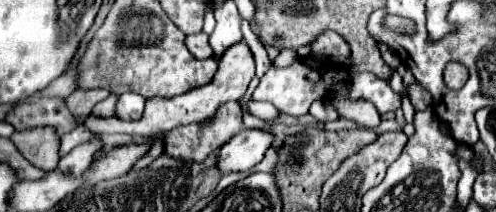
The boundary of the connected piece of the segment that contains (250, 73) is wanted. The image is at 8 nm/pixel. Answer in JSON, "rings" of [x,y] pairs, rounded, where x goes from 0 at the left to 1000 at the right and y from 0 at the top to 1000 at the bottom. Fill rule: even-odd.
{"rings":[[[484,193],[484,203],[472,203],[468,222],[460,222],[452,241],[452,259],[444,269],[444,316],[431,354],[431,382],[423,382],[419,401],[387,420],[387,429],[379,429],[371,448],[359,448],[359,458],[347,458],[347,467],[327,467],[327,458],[323,467],[319,458],[298,467],[290,542],[278,571],[254,580],[254,571],[242,571],[242,561],[214,561],[214,552],[185,552],[181,542],[173,561],[173,599],[190,627],[254,627],[254,637],[290,637],[290,646],[319,637],[319,627],[355,608],[363,590],[411,571],[423,542],[431,542],[431,524],[448,486],[480,476],[496,439],[500,392],[504,392],[508,363],[512,363],[512,269],[508,269],[508,241],[500,231],[500,212],[492,193]]]}

